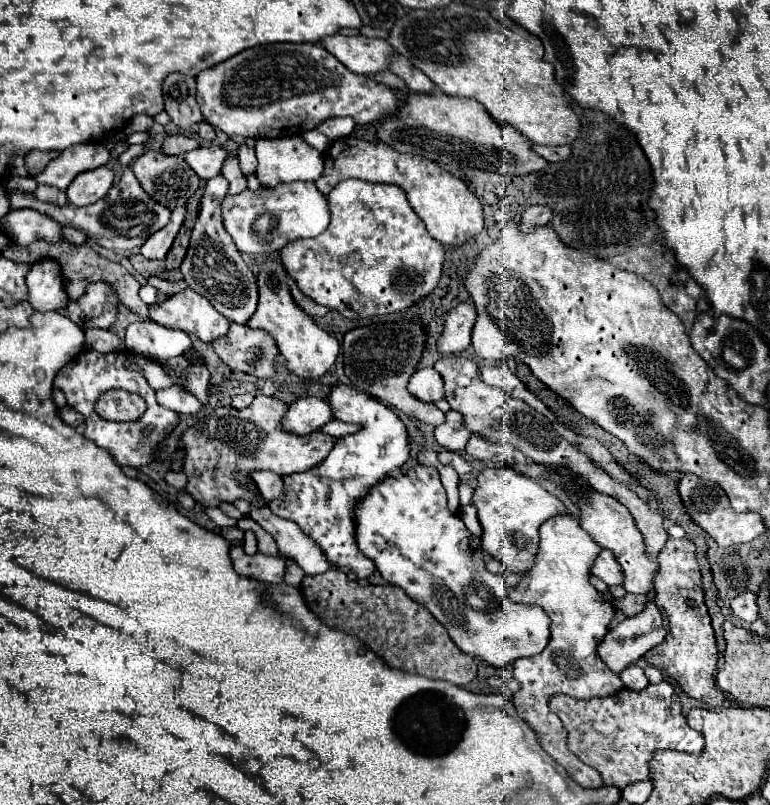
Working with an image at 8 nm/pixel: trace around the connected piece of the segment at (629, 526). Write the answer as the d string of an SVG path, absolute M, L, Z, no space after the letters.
M590 490L590 498L584 500L578 496L578 500L574 500L576 506L580 506L582 510L582 528L586 532L590 532L590 536L602 546L602 548L608 548L614 552L618 564L622 566L624 570L624 588L626 592L632 592L632 594L648 594L654 590L654 578L658 574L658 564L656 560L646 552L646 546L644 546L644 538L640 534L640 530L636 528L634 524L634 518L630 516L630 512L612 496L606 496L606 494L600 494L596 490Z

